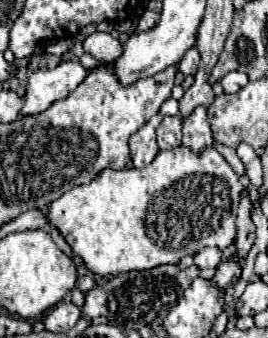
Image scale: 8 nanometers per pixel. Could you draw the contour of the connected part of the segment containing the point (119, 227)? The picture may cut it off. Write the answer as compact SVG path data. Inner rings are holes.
M180 145L172 151L160 151L144 169L104 169L88 185L72 187L52 201L44 215L60 231L74 255L84 261L88 271L100 277L112 277L128 271L146 271L164 263L178 263L182 257L194 255L210 245L226 249L236 239L234 219L240 193L242 185L238 175L214 147L196 155Z

